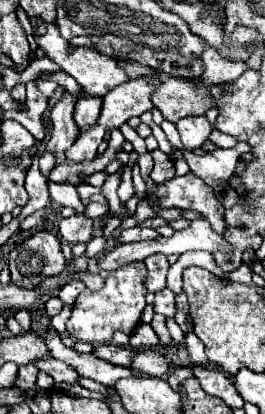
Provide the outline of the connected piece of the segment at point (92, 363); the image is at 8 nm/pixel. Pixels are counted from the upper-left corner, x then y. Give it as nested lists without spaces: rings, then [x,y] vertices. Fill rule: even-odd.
[[[50,329],[44,335],[44,341],[46,341],[46,347],[50,349],[50,355],[54,359],[60,359],[66,365],[70,365],[80,377],[94,379],[94,381],[98,381],[102,385],[108,385],[108,387],[112,387],[122,377],[130,377],[130,369],[128,367],[112,365],[112,363],[102,361],[102,359],[98,359],[94,355],[82,355],[82,353],[78,353],[74,349],[64,347],[54,329]]]

